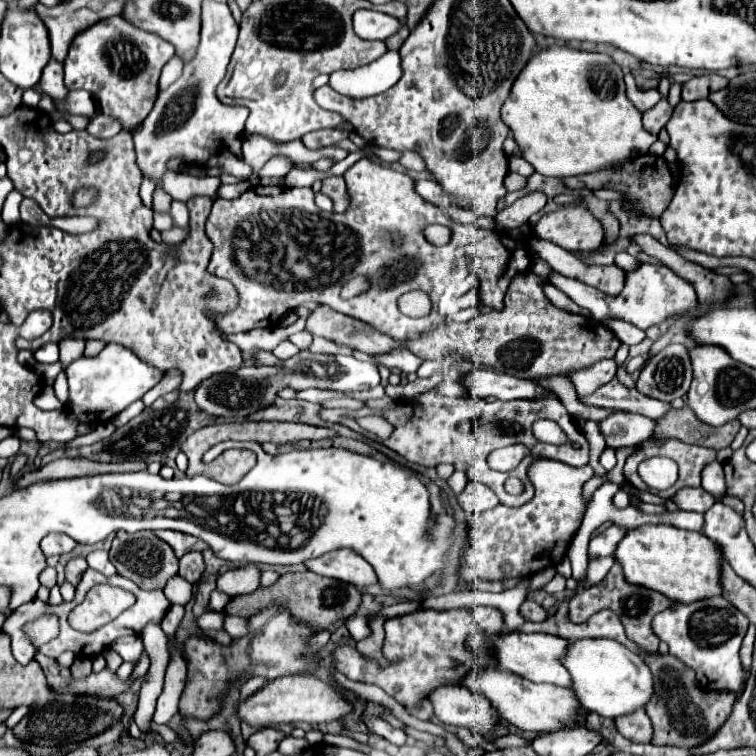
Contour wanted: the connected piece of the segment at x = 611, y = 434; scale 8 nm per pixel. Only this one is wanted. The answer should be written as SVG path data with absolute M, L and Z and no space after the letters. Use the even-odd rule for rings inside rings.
M613 413L599 421L601 433L609 447L633 447L655 435L655 419L633 415L633 413Z

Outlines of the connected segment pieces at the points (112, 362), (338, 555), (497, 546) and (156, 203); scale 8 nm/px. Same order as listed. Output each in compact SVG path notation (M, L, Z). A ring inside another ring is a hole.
M109 343L97 357L79 357L67 367L69 409L79 423L100 424L111 421L133 401L141 399L161 381L161 371L145 365L133 351L117 343Z
M349 549L331 551L331 553L325 553L323 557L305 561L305 567L317 575L339 579L359 589L377 585L377 575L373 567L361 555Z
M551 459L533 461L529 467L529 479L533 481L537 493L527 505L519 509L497 505L495 509L469 517L471 549L465 557L465 567L461 569L463 577L467 581L525 577L547 565L557 565L565 557L571 535L581 525L585 511L581 487L591 477L591 465L571 467Z
M157 185L155 193L153 193L153 209L167 213L169 205L171 205L171 195L161 185Z

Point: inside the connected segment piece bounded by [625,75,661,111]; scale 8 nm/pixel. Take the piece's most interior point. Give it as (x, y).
(643, 100)

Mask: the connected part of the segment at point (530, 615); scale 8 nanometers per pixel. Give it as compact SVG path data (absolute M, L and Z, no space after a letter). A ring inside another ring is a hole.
M525 599L519 613L525 617L525 621L531 621L531 623L543 623L549 617L549 611L533 599Z

